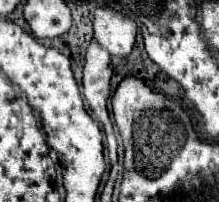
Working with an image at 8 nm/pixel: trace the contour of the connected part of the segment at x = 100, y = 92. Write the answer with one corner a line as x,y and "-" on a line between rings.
96,40
90,42
86,52
86,64
84,64
84,76
82,76
82,88
84,98
98,122
102,122
106,138
108,138
108,150
114,156
116,154
116,136
114,128
108,116
108,96
110,96
110,78
112,78
112,64
108,52
96,44

